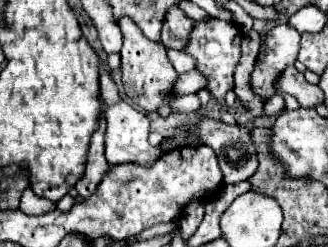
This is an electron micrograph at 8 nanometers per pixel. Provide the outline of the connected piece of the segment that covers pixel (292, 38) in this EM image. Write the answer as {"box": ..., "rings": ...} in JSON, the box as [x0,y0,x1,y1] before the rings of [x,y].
{"box":[252,23,300,97],"rings":[[[278,23],[272,27],[266,35],[266,57],[262,63],[256,63],[252,71],[252,89],[258,97],[272,97],[274,95],[274,81],[276,77],[286,69],[286,65],[292,65],[298,57],[298,47],[300,47],[300,33],[288,25],[288,23]]]}

